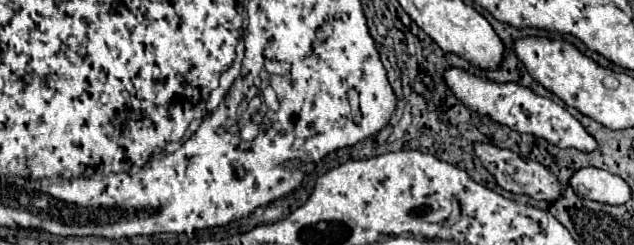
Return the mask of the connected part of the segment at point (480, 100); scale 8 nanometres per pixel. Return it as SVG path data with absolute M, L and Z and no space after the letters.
M448 68L442 72L446 86L450 86L450 92L464 104L470 106L470 110L492 118L494 122L500 122L504 126L510 126L512 130L534 134L538 138L548 140L554 146L560 148L578 148L582 152L596 150L596 140L584 130L584 126L568 114L566 108L558 106L550 98L542 98L534 94L530 88L518 84L518 82L494 82L488 78L472 76L466 70L460 68Z

